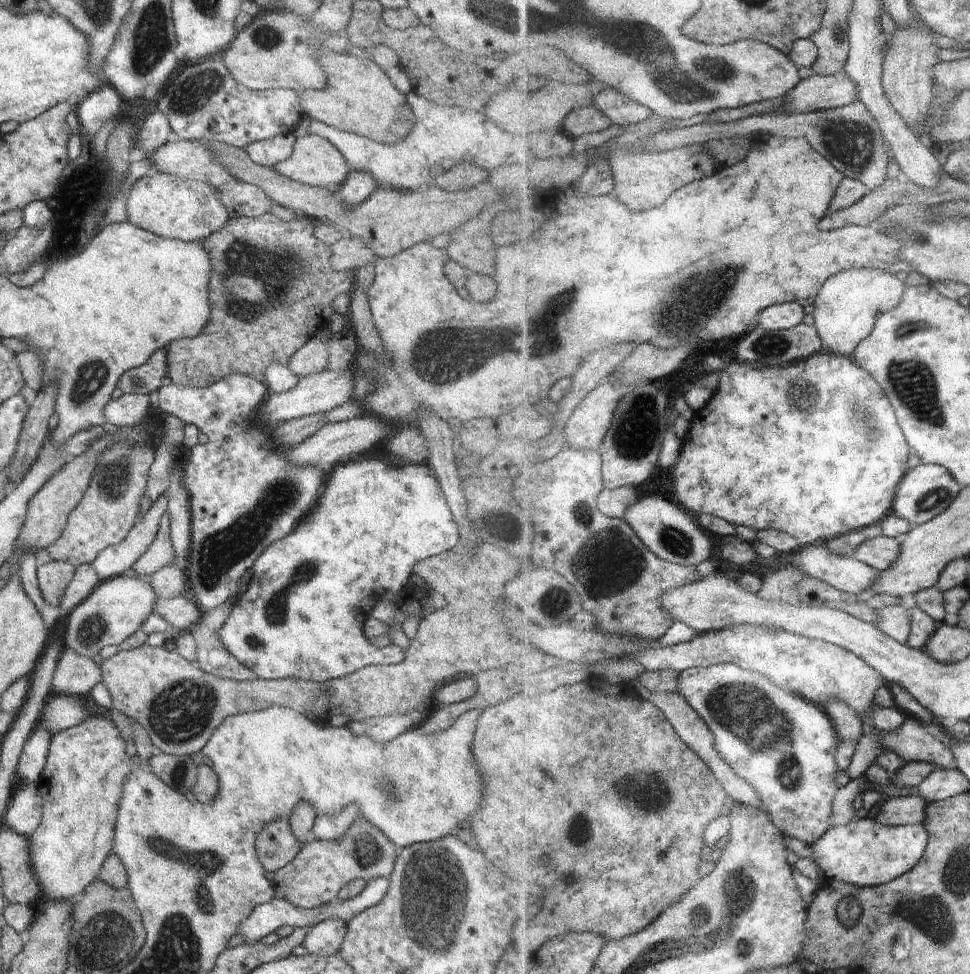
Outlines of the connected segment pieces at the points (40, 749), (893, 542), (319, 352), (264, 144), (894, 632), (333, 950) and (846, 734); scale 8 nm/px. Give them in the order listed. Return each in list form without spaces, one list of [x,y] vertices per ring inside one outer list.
[[[41,727],[28,736],[16,766],[17,777],[30,783],[38,783],[48,759],[51,736],[52,734]]]
[[[882,535],[868,539],[853,556],[880,571],[887,571],[900,558],[901,546],[900,539]]]
[[[332,334],[324,338],[312,338],[290,358],[288,368],[298,380],[323,372],[328,364],[328,342]]]
[[[290,132],[288,136],[274,136],[270,140],[254,142],[245,151],[250,160],[258,166],[273,169],[278,162],[284,162],[290,158],[294,150],[295,140],[293,132]]]
[[[889,605],[878,610],[879,622],[876,623],[888,636],[898,642],[909,644],[913,636],[913,614],[906,606]]]
[[[332,916],[312,927],[301,946],[312,956],[330,957],[339,953],[344,936],[346,923]]]
[[[842,701],[830,703],[826,710],[843,740],[860,742],[865,736],[865,720],[848,704]]]

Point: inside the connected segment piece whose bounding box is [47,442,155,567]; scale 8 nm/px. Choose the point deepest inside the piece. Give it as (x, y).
(108, 510)

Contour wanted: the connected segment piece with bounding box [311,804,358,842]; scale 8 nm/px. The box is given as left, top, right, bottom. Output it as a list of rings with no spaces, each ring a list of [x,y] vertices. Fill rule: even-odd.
[[[354,804],[348,808],[342,808],[334,816],[317,816],[311,831],[312,838],[326,842],[340,840],[357,818],[358,806],[354,806]]]

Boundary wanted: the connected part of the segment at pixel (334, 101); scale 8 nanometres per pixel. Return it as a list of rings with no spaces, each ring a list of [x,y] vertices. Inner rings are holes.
[[[325,51],[318,56],[318,64],[326,74],[326,88],[300,94],[300,104],[306,116],[383,144],[394,144],[410,132],[414,114],[405,96],[394,88],[385,72],[370,58]]]

